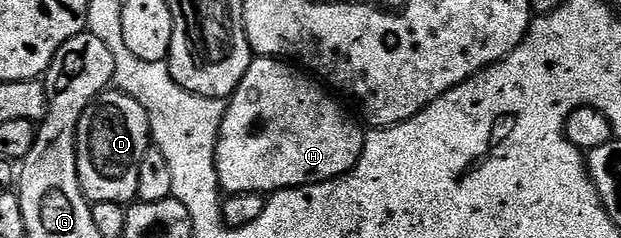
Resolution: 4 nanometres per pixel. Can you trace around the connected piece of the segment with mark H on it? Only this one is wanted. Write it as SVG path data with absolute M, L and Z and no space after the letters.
M274 56L255 57L244 80L240 80L236 92L230 95L226 115L218 133L214 161L218 185L227 195L269 196L280 190L330 182L333 178L344 176L360 160L366 134L358 127L359 119L353 113L350 115L337 102L339 99L323 89L313 77L307 76L301 69L298 71L293 68L298 69L289 61L279 60Z

